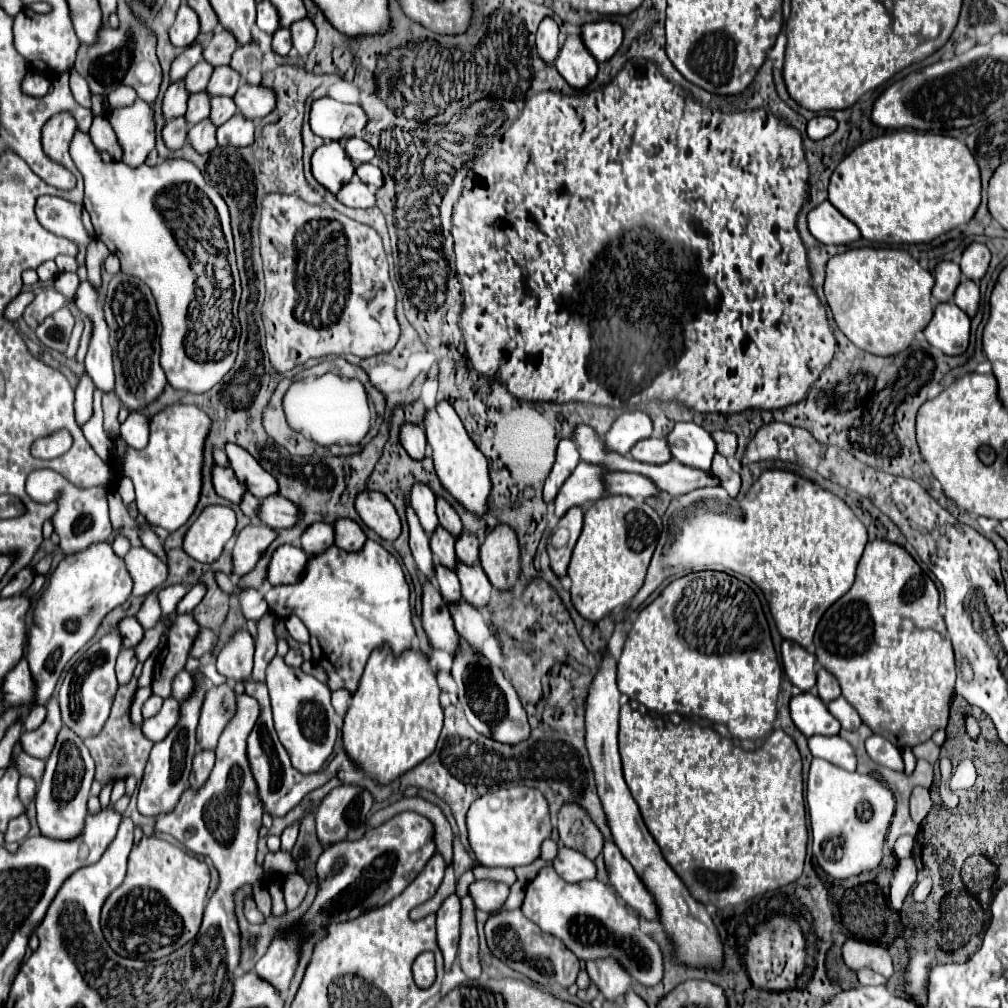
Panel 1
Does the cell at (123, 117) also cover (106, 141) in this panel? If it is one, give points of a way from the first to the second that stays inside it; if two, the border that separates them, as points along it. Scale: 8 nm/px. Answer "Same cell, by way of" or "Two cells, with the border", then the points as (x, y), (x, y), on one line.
Two cells, with the border (107, 115), (108, 122), (110, 122), (112, 130), (114, 131), (116, 138), (118, 139), (119, 149), (121, 149), (120, 160)

